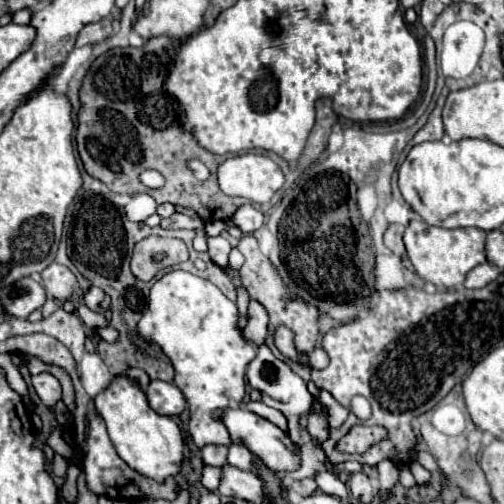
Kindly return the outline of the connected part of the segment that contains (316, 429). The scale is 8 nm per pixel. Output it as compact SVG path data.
M323 413L309 415L307 417L307 431L309 431L311 439L317 441L317 443L327 439L327 419L325 419L325 415Z

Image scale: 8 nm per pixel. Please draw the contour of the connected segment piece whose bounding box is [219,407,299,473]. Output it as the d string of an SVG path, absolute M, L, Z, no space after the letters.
M227 407L225 411L221 411L219 419L223 421L223 425L229 431L231 443L237 445L245 445L253 455L257 455L271 471L281 473L281 471L295 471L299 467L299 455L295 455L295 445L289 439L287 433L283 433L279 427L275 427L273 423L269 423L267 419L241 409L241 407Z

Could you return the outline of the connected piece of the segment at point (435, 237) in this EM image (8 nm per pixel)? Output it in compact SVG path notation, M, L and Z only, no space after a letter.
M411 221L405 229L403 241L417 275L433 283L437 289L451 289L455 285L461 285L473 267L485 263L485 237L487 233L477 227L443 229L427 225L425 221Z

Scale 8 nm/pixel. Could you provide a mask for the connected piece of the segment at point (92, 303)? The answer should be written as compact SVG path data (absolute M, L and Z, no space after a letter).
M89 287L89 291L85 291L85 295L83 295L83 299L85 299L85 305L89 307L89 309L93 309L93 311L97 311L97 307L99 307L99 303L101 303L101 299L105 297L105 293L99 289L99 287Z

